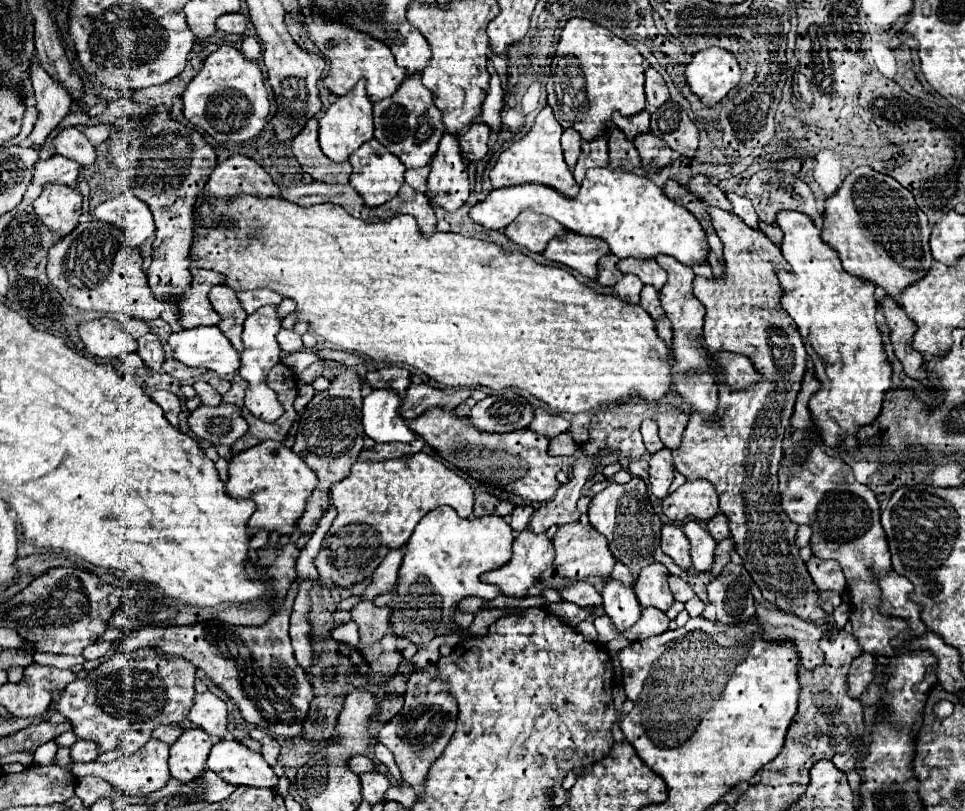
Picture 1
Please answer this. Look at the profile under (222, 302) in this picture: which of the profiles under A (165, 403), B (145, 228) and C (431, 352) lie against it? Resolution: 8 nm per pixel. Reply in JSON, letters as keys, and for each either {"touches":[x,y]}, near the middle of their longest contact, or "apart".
{"A":"apart","B":"apart","C":{"touches":[230,287]}}

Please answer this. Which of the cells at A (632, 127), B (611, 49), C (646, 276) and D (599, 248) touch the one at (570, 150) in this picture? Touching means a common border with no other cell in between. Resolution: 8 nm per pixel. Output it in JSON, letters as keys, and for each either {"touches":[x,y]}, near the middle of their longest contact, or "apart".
{"A":"apart","B":{"touches":[577,131]},"C":"apart","D":"apart"}

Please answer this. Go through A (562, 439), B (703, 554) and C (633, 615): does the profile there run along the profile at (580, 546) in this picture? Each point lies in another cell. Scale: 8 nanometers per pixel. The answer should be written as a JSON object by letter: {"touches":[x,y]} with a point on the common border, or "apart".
{"A":"apart","B":"apart","C":{"touches":[604,581]}}

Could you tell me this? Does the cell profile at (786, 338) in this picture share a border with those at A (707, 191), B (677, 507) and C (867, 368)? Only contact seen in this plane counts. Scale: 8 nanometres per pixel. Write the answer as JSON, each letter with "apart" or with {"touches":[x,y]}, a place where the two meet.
{"A":{"touches":[719,207]},"B":{"touches":[713,487]},"C":{"touches":[790,315]}}

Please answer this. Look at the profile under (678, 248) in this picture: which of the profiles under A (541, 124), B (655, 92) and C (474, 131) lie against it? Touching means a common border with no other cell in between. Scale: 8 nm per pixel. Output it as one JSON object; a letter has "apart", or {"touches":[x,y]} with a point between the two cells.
{"A":{"touches":[545,185]},"B":"apart","C":"apart"}

